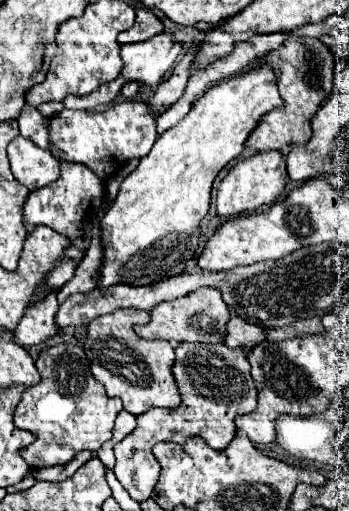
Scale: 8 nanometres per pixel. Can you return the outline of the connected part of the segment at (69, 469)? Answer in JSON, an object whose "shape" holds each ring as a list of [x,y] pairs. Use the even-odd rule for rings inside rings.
{"shape":[[[80,452],[72,462],[62,466],[51,466],[48,468],[44,468],[44,470],[34,470],[34,478],[36,480],[46,480],[46,482],[61,482],[70,478],[74,475],[74,473],[86,462],[88,462],[88,458],[92,458],[92,454],[90,452]]]}

